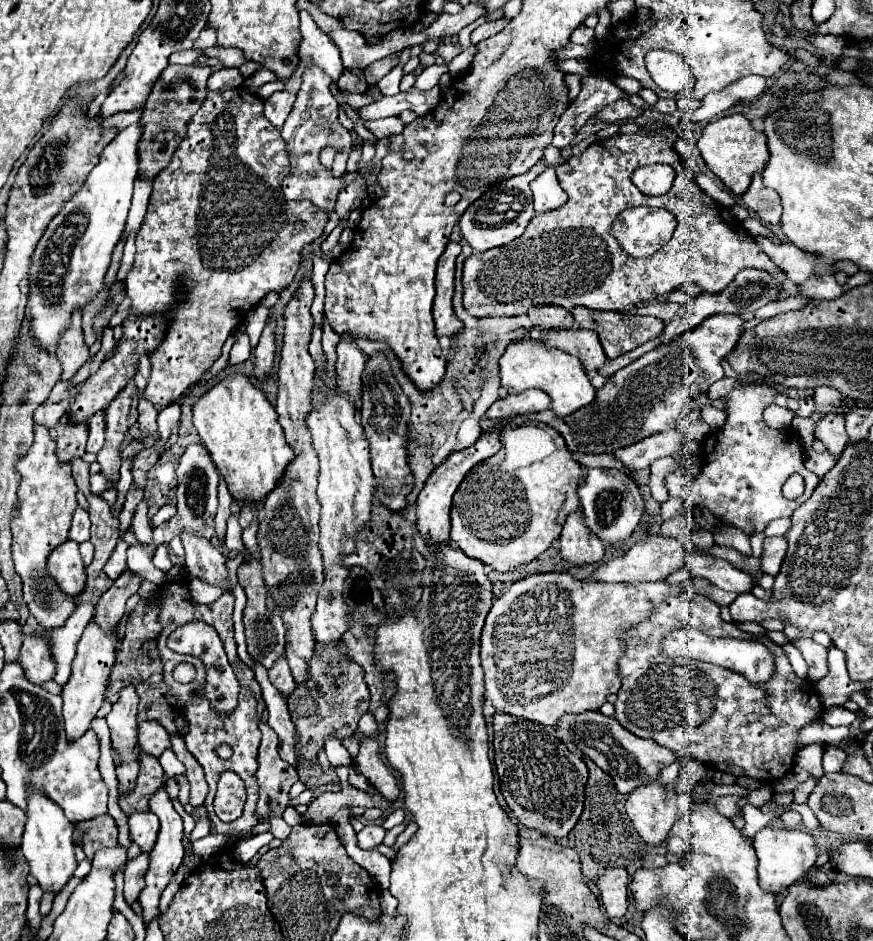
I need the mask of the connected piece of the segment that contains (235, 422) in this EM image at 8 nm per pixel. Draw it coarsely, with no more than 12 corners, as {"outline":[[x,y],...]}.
{"outline":[[229,374],[193,426],[235,500],[263,500],[293,450],[273,404]]}

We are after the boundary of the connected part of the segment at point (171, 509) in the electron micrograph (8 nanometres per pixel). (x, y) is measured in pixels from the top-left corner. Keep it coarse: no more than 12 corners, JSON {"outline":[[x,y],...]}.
{"outline":[[165,504],[149,520],[155,528],[175,516],[175,506]]}

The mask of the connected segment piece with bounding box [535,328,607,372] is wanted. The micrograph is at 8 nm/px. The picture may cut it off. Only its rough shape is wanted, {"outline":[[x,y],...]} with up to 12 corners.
{"outline":[[535,328],[543,346],[577,356],[587,372],[607,360],[585,328]]}

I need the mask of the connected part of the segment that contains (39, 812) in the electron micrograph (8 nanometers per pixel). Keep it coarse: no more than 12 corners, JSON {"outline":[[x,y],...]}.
{"outline":[[39,788],[27,794],[21,852],[43,890],[77,868],[75,826]]}

